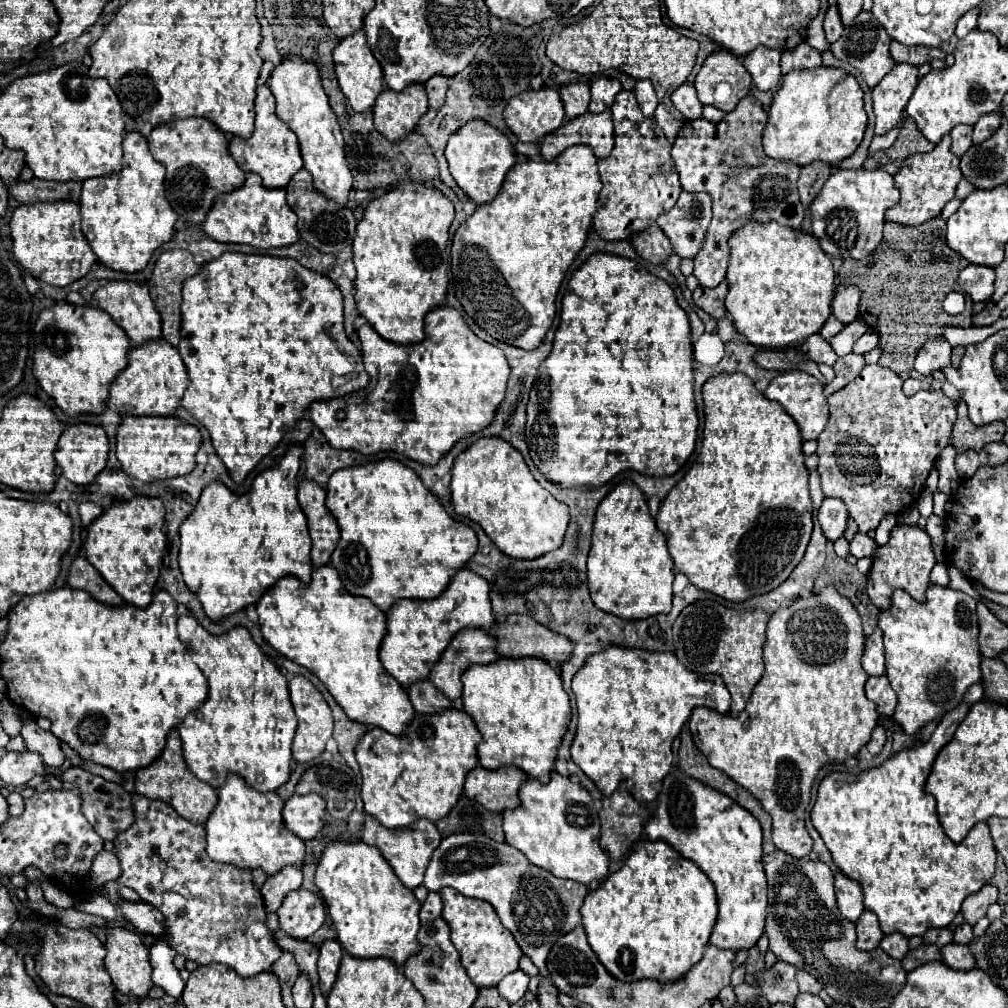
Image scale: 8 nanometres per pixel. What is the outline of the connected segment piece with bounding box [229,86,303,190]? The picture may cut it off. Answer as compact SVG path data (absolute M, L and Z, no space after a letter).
M267 86L257 88L255 112L257 112L257 120L255 120L253 136L247 138L247 140L233 138L231 144L229 144L229 152L231 152L233 160L237 162L237 166L243 172L259 174L263 178L265 188L271 188L271 190L285 188L289 184L289 180L293 178L293 174L297 174L303 168L297 136L293 134L293 130L289 130L277 118L277 114L275 114L275 98L273 98L273 94L271 94L271 90Z

